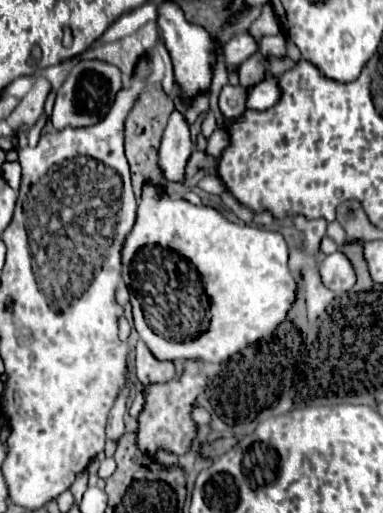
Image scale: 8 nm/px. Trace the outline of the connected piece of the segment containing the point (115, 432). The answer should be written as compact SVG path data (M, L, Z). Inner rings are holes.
M128 380L126 382L126 388L118 394L118 398L116 398L116 404L114 404L114 408L112 408L112 412L110 412L110 418L108 418L108 424L106 424L106 438L110 438L110 440L118 440L122 434L124 434L124 414L126 414L126 400L128 400L128 396L130 396L130 388L132 388L132 380Z

